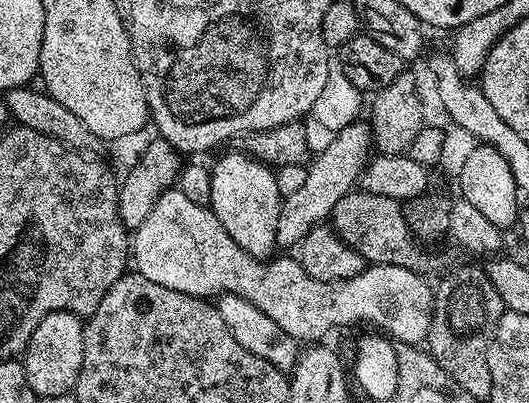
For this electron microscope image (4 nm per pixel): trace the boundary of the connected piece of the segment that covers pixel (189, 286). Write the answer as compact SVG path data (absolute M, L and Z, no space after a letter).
M179 188L165 190L154 208L150 208L150 216L142 220L142 228L135 230L131 239L130 258L135 273L154 280L154 284L162 284L162 288L174 288L174 292L205 300L221 294L242 296L242 300L266 312L291 338L305 335L304 330L316 330L316 318L320 318L316 302L312 298L292 298L292 290L308 290L312 286L299 257L251 258L230 240L230 232L218 224L218 216L214 216L212 209L190 200L190 196L182 196Z

